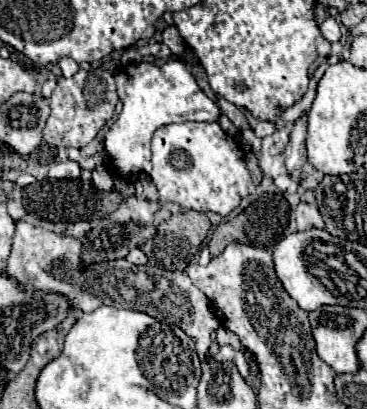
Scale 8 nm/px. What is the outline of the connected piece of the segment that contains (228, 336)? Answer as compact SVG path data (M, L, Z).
M218 328L216 330L216 334L218 334L218 338L216 338L216 342L218 342L218 346L232 346L234 350L240 350L240 352L248 352L244 346L242 346L242 342L240 342L240 338L234 334L234 332L230 332L230 330L226 330L226 328Z

